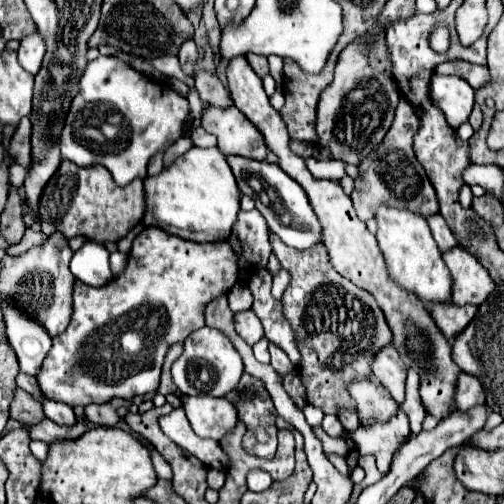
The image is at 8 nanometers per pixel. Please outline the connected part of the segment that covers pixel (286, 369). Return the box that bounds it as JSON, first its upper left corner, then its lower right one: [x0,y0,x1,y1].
[269,344,293,376]

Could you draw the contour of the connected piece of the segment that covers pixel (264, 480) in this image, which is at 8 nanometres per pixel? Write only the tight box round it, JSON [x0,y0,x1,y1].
[247,468,273,492]

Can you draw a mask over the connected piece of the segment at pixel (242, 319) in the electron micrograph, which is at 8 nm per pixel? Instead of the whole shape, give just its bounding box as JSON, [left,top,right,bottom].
[235,310,263,346]

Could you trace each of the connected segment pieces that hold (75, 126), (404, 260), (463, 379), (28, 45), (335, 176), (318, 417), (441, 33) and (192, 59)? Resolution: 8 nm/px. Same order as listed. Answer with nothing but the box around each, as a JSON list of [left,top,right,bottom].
[[59,56,191,186],[375,206,453,302],[453,372,485,412],[19,32,45,74],[305,158,345,180],[303,404,324,426],[430,24,449,53],[178,39,198,77]]

